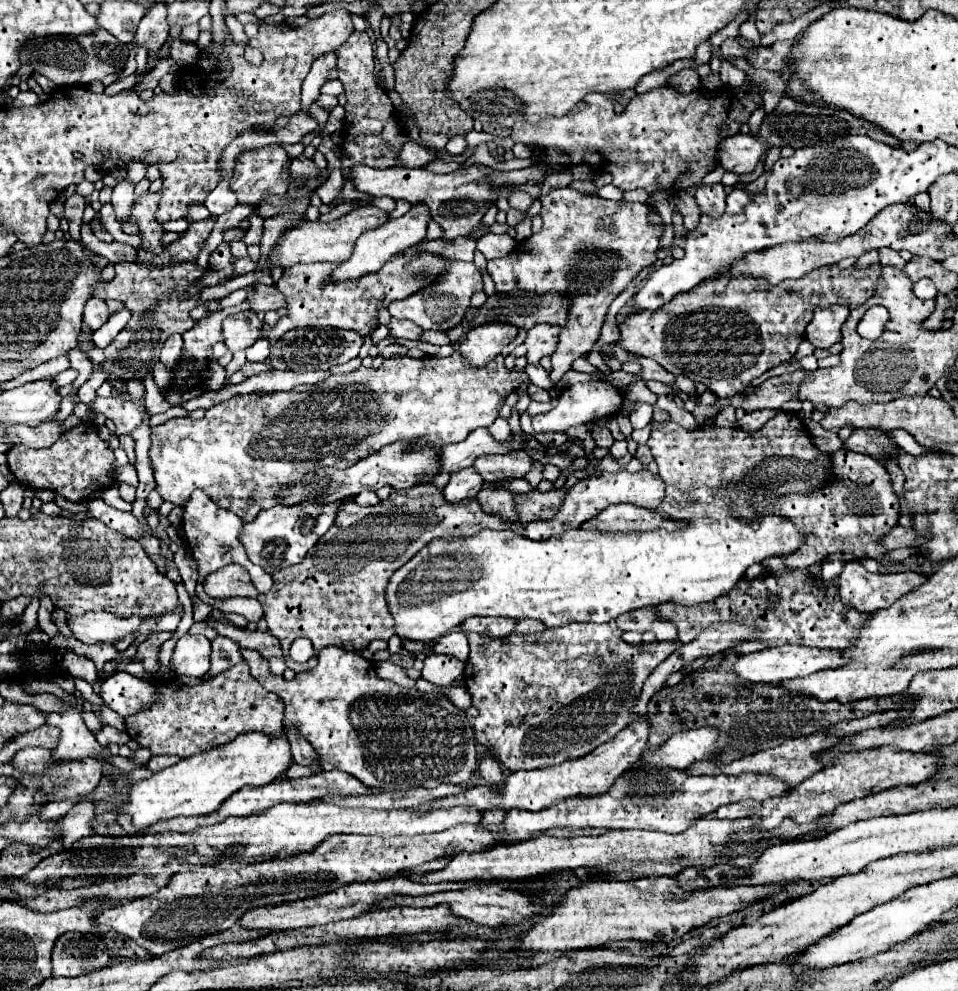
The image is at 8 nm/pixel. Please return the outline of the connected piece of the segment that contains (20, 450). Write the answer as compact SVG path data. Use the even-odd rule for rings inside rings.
M83 422L67 430L49 448L41 448L41 450L33 450L25 446L9 448L7 464L9 464L9 470L15 474L15 478L23 486L33 490L53 490L59 496L67 498L69 502L87 500L93 492L99 492L115 482L113 450L107 448L107 444L99 438L95 426L91 426L89 422Z

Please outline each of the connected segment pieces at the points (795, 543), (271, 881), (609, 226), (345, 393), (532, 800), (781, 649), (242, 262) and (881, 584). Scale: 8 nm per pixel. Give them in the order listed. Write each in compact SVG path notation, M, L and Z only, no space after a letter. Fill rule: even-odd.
M777 414L775 418L771 418L757 432L743 432L739 428L719 428L715 424L697 428L693 432L687 432L685 428L681 428L675 422L665 422L663 426L659 422L651 422L651 426L653 426L653 432L651 432L651 438L647 440L647 446L649 446L649 450L653 454L653 460L659 466L659 476L663 478L665 488L667 488L665 490L665 500L661 502L661 506L657 510L665 512L665 514L669 514L673 518L687 520L689 522L687 528L675 530L675 532L667 532L667 530L653 530L653 532L599 532L599 530L595 530L595 532L589 532L589 530L581 530L579 528L579 530L569 530L563 536L553 536L553 538L543 540L543 542L529 540L529 538L525 538L525 536L521 536L517 532L511 532L511 530L505 530L505 532L481 530L475 536L475 544L473 544L473 540L461 540L461 542L433 540L429 546L421 548L405 566L401 566L393 574L393 578L389 580L387 604L389 604L389 612L393 614L395 624L397 624L397 636L409 638L409 640L433 642L439 636L453 632L453 628L463 624L469 616L501 616L501 618L515 618L515 620L533 618L533 620L541 620L545 626L565 626L569 622L599 622L601 624L601 622L615 620L617 616L621 616L625 612L631 612L631 610L637 610L637 608L645 608L645 606L659 606L659 604L665 604L665 602L679 602L679 604L687 604L687 606L701 604L701 602L715 600L717 596L727 594L729 590L733 590L733 586L743 578L745 570L751 564L763 562L769 556L783 556L787 552L797 550L803 544L801 532L797 528L793 528L793 524L789 524L789 520L785 520L781 516L749 516L749 508L745 508L745 504L749 504L749 496L753 492L757 492L757 488L769 488L771 492L811 492L811 490L817 490L817 486L821 486L821 482L827 480L827 476L831 472L829 456L821 454L813 446L803 422L795 414ZM729 502L737 502L741 506L741 514L745 514L745 516L741 516L741 520L733 520L729 516ZM751 520L759 520L759 530L751 530L749 528Z
M457 824L457 828L449 828L439 834L423 834L423 836L395 836L395 838L377 838L377 836L355 836L355 834L341 834L331 836L321 844L321 848L315 848L313 852L305 852L305 856L291 856L285 860L271 860L269 864L247 864L243 868L235 870L223 870L217 866L191 866L187 872L175 874L171 882L157 890L153 896L147 898L135 898L125 902L123 906L115 906L111 910L103 910L97 914L97 924L105 930L115 930L123 936L129 936L135 940L141 948L149 950L153 956L161 956L165 952L171 952L175 948L181 948L185 944L193 944L199 938L205 938L213 932L221 932L231 928L239 922L239 918L253 908L261 906L273 906L291 902L297 898L309 898L319 896L327 890L351 884L351 882L369 882L385 879L385 876L393 876L393 872L401 872L409 866L419 866L443 856L451 856L457 852L481 852L493 844L495 834L487 832L481 826L475 824Z
M555 188L549 194L543 194L541 204L541 232L519 242L505 258L489 260L487 272L497 290L523 288L539 294L547 290L571 290L573 312L569 324L561 328L557 349L551 356L549 378L555 386L579 356L593 350L611 302L643 268L657 260L655 252L665 226L649 224L649 204L631 204L625 200L613 202L601 196L585 196L573 188Z
M459 352L447 358L389 358L381 368L357 368L355 372L329 376L315 386L297 386L289 392L273 392L265 396L243 394L227 402L211 406L203 420L171 418L151 432L151 462L157 482L157 492L163 500L183 506L195 488L201 488L215 504L235 512L243 522L253 520L261 510L277 504L281 484L301 480L317 464L323 466L353 466L361 458L379 452L383 446L401 440L419 440L443 448L461 442L479 426L491 426L499 416L505 398L519 386L529 386L531 378L517 368L507 370L499 354L487 366L475 368L467 364Z
M647 718L635 720L629 724L629 728L623 728L609 744L601 744L595 752L589 752L589 756L583 756L575 760L569 760L565 764L557 764L551 768L539 768L539 770L529 770L529 772L513 772L505 780L505 788L501 792L495 792L491 786L475 786L469 788L463 794L457 796L447 796L441 800L429 802L429 806L435 808L451 808L451 806L473 806L485 812L487 808L519 808L519 810L543 810L549 808L565 798L575 798L575 796L597 796L601 792L607 792L607 788L613 784L615 778L619 778L629 766L633 766L645 752L647 748L647 738L649 738L649 728L651 722Z
M783 644L775 648L767 648L755 654L745 654L735 662L735 674L741 676L743 680L751 682L767 682L767 684L781 684L783 680L793 680L793 678L803 678L827 668L841 668L845 666L847 660L841 656L837 650L821 650L821 648L809 648L809 646L799 646L799 644Z
M239 258L235 262L235 270L233 270L233 276L241 276L241 274L247 274L247 272L253 272L257 270L259 266L255 262L251 262L249 258Z
M847 562L845 570L837 578L837 586L841 592L841 600L847 606L857 608L859 612L875 612L889 608L893 602L897 602L901 596L913 592L917 586L925 584L927 576L917 572L899 572L899 574L871 574L867 572L859 562Z

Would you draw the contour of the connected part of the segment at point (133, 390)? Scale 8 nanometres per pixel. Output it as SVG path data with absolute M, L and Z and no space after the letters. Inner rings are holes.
M131 378L131 380L127 382L127 390L129 390L129 394L131 394L133 398L137 398L137 400L141 400L141 402L143 402L143 394L145 394L145 386L143 386L143 380Z

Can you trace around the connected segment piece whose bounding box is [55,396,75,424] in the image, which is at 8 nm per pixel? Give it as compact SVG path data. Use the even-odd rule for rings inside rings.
M65 396L65 398L63 398L63 402L61 402L61 408L59 408L59 412L55 414L55 422L57 422L57 424L65 422L65 418L67 418L67 416L73 412L75 404L73 404L71 400L73 400L71 396Z

